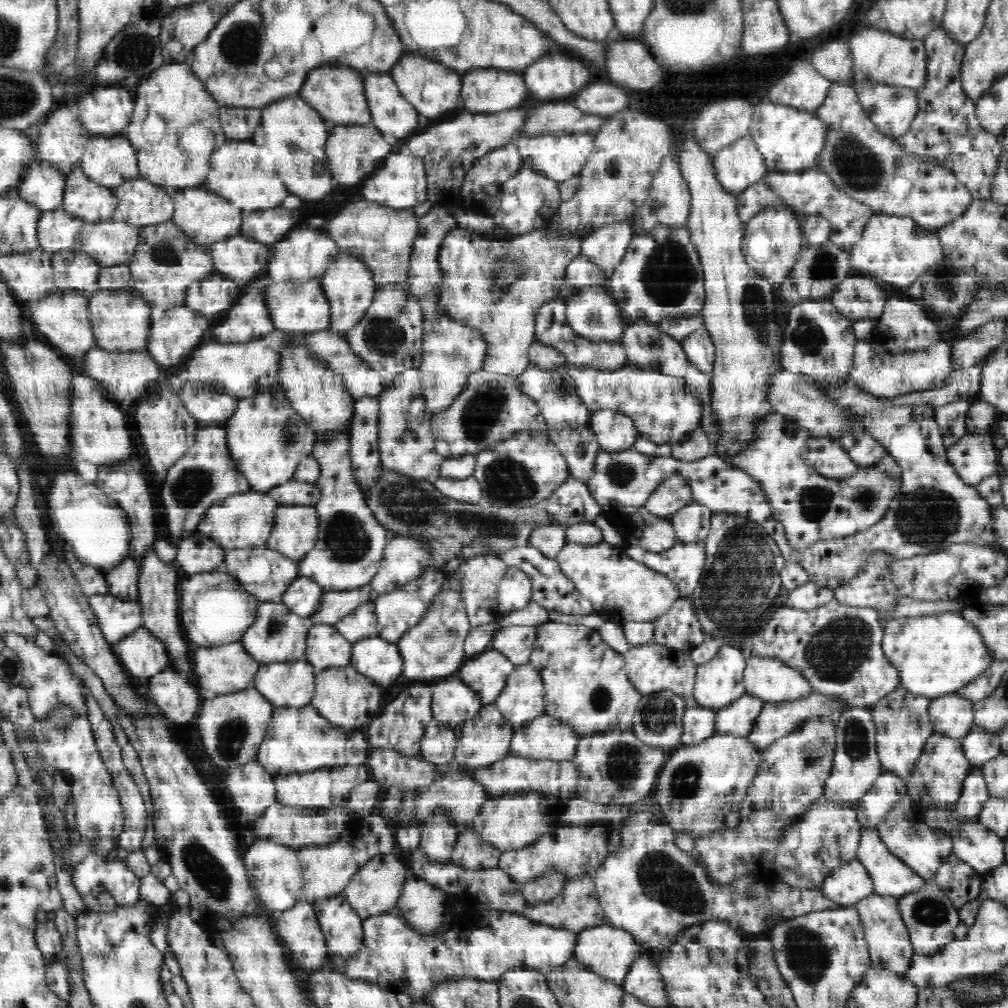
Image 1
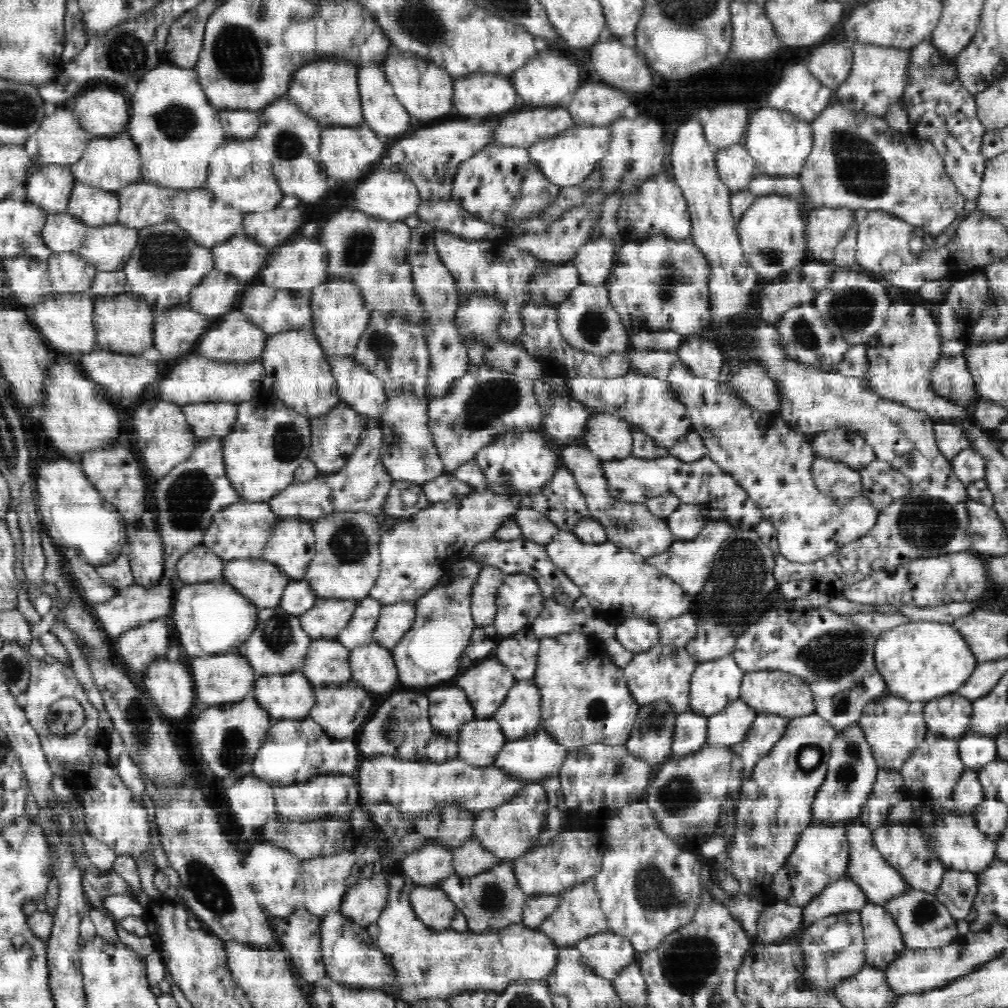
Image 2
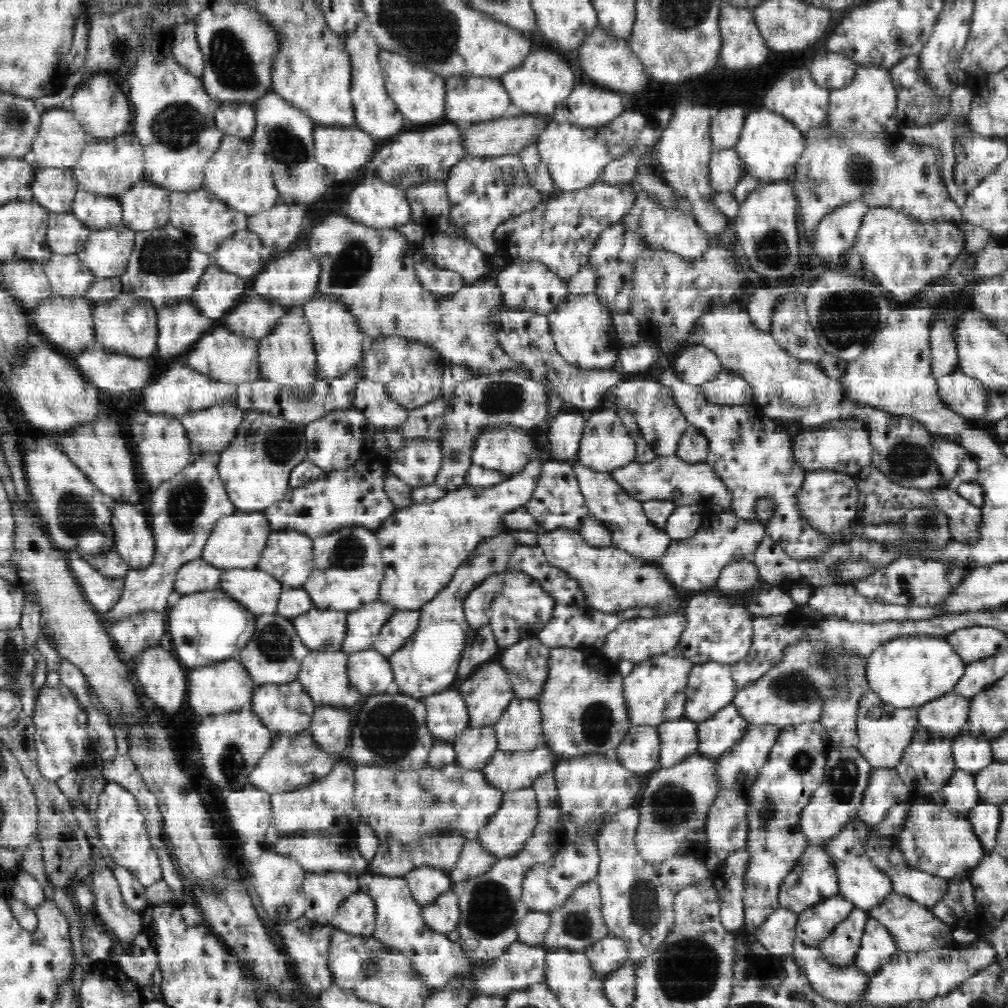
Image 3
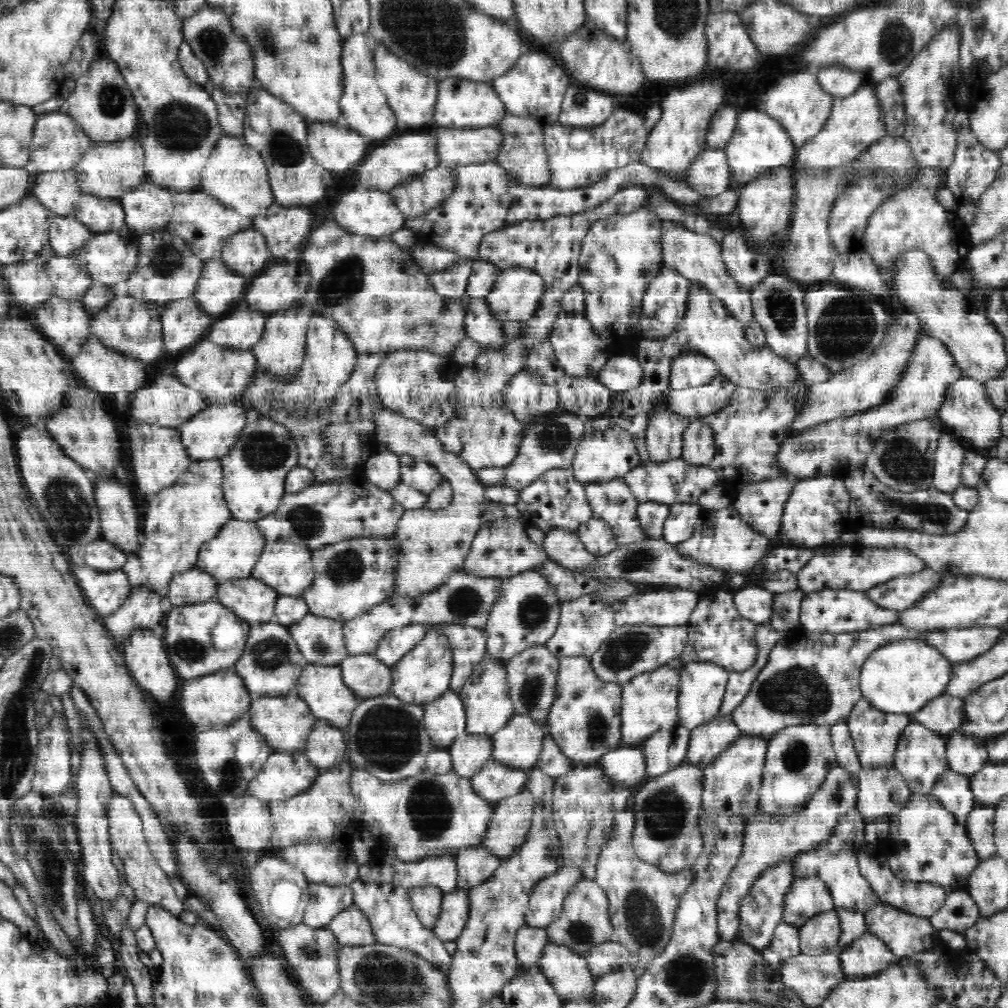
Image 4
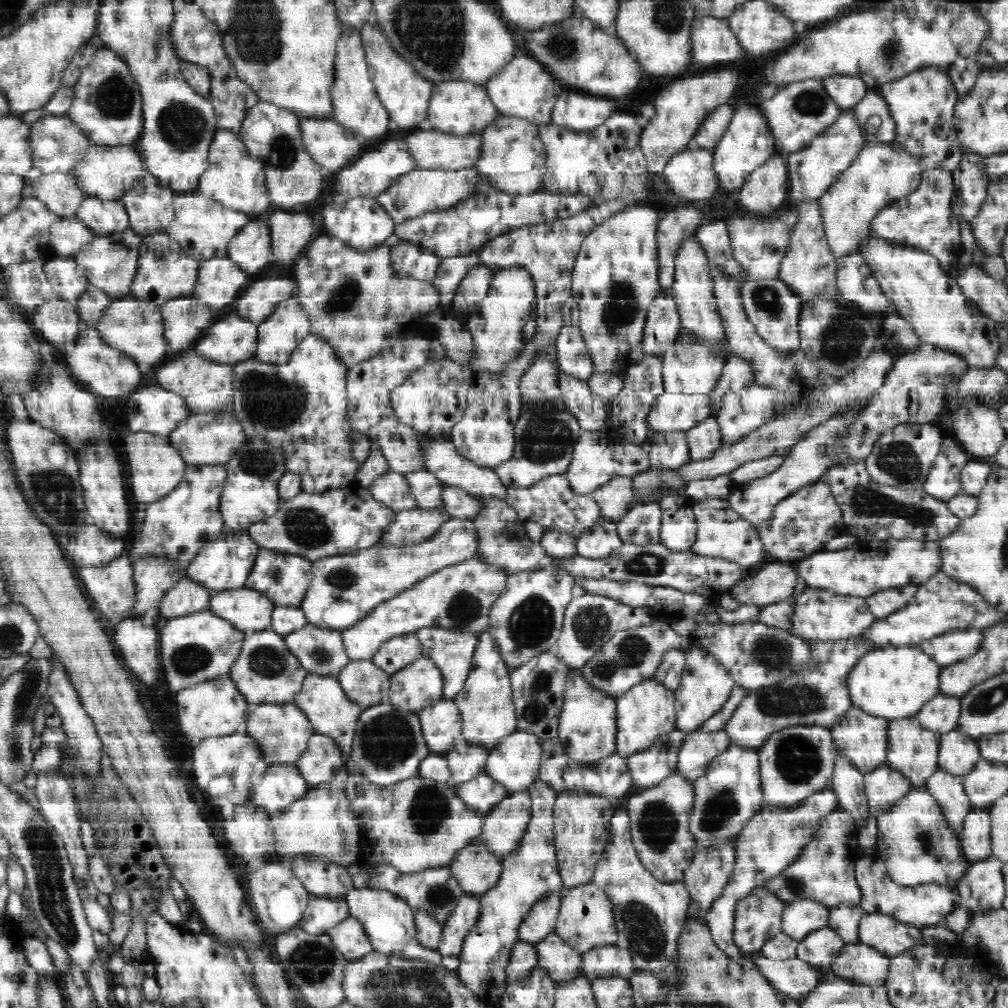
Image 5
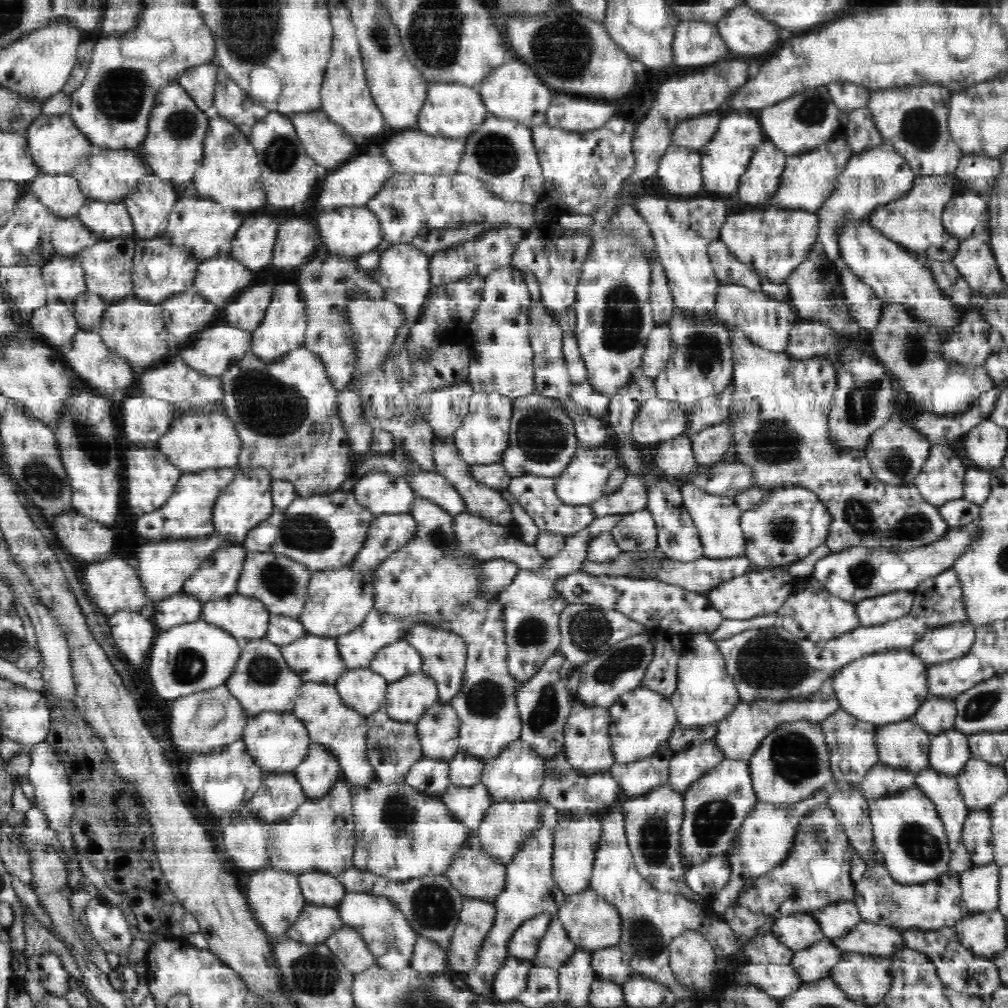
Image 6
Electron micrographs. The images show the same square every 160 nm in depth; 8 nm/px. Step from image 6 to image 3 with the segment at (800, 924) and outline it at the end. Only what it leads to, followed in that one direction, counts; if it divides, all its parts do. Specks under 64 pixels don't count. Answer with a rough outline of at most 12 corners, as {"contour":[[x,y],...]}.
{"contour":[[811,843],[780,884],[800,914],[839,894],[828,844]]}

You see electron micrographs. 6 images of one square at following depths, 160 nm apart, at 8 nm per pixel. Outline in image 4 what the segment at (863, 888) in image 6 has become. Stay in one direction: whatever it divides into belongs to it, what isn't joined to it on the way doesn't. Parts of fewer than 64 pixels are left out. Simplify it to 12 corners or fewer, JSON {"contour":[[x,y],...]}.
{"contour":[[858,854],[861,875],[880,903],[932,916],[945,887],[900,879],[886,855]]}

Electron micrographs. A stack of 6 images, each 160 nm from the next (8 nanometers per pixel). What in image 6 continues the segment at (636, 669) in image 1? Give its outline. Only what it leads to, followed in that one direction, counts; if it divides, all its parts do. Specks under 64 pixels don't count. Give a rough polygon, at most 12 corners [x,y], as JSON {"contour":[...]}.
{"contour":[[638,687],[610,710],[615,762],[649,758],[679,727],[675,706]]}

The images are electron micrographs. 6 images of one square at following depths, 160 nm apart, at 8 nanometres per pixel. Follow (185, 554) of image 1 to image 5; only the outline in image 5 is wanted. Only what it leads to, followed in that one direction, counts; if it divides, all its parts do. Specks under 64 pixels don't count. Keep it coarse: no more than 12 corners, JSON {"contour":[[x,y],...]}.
{"contour":[[185,576],[166,591],[168,619],[205,610],[211,589]]}

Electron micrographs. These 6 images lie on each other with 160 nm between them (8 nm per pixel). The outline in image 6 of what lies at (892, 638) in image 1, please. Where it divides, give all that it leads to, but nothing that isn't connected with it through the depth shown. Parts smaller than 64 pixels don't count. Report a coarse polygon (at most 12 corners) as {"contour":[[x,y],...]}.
{"contour":[[911,649],[866,654],[833,676],[841,710],[906,721],[930,695]]}

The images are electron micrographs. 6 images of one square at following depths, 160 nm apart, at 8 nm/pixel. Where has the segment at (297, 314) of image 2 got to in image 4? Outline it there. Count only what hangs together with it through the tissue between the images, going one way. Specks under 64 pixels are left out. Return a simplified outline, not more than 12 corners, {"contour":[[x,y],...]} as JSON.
{"contour":[[238,310],[216,318],[207,339],[249,350],[270,314]]}

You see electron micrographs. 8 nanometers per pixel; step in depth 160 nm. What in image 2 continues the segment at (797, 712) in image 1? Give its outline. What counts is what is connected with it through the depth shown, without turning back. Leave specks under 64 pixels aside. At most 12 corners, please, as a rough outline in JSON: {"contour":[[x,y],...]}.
{"contour":[[757,715],[746,739],[731,747],[745,779],[782,739],[790,719]]}

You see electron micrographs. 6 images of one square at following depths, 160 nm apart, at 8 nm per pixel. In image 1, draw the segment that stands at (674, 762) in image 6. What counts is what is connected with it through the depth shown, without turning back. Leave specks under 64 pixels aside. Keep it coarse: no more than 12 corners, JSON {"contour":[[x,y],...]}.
{"contour":[[744,693],[716,710],[716,733],[753,730],[764,706]]}

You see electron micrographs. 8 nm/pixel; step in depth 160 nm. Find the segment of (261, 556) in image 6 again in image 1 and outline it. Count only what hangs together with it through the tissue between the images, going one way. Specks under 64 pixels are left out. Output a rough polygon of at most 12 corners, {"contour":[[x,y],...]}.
{"contour":[[282,504],[265,546],[299,563],[314,548],[316,506]]}

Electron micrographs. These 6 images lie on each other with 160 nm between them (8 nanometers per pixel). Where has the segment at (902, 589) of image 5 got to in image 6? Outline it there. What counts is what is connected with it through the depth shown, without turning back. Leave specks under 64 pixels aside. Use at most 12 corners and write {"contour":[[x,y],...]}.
{"contour":[[913,591],[861,600],[860,626],[880,625],[906,614]]}

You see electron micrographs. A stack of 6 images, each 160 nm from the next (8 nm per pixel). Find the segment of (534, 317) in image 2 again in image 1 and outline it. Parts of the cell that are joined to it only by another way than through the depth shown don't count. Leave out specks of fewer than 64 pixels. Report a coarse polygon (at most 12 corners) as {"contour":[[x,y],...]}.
{"contour":[[557,298],[538,310],[535,338],[561,352],[568,365],[619,370],[622,343],[596,342],[566,322]]}

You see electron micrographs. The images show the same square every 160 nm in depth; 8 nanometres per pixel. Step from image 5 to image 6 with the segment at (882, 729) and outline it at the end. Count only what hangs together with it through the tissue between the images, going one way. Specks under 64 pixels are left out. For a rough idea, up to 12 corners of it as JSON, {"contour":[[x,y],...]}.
{"contour":[[841,709],[820,722],[836,782],[879,764],[878,726]]}

